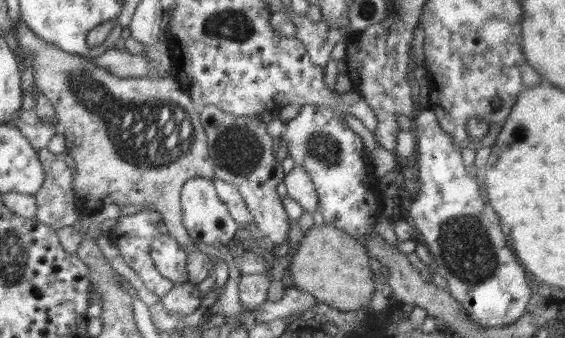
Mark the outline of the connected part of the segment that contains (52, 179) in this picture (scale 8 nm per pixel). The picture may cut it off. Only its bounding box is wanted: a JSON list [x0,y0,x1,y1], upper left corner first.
[34,149,79,231]

